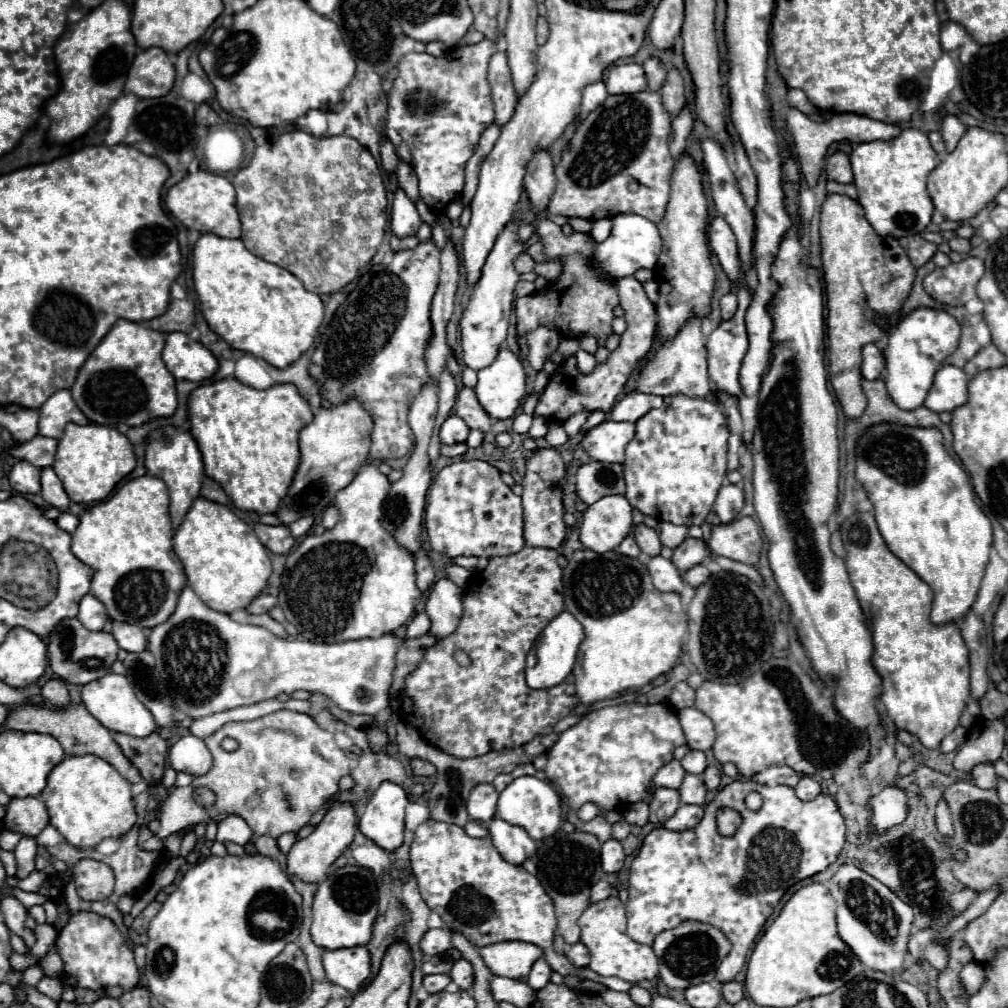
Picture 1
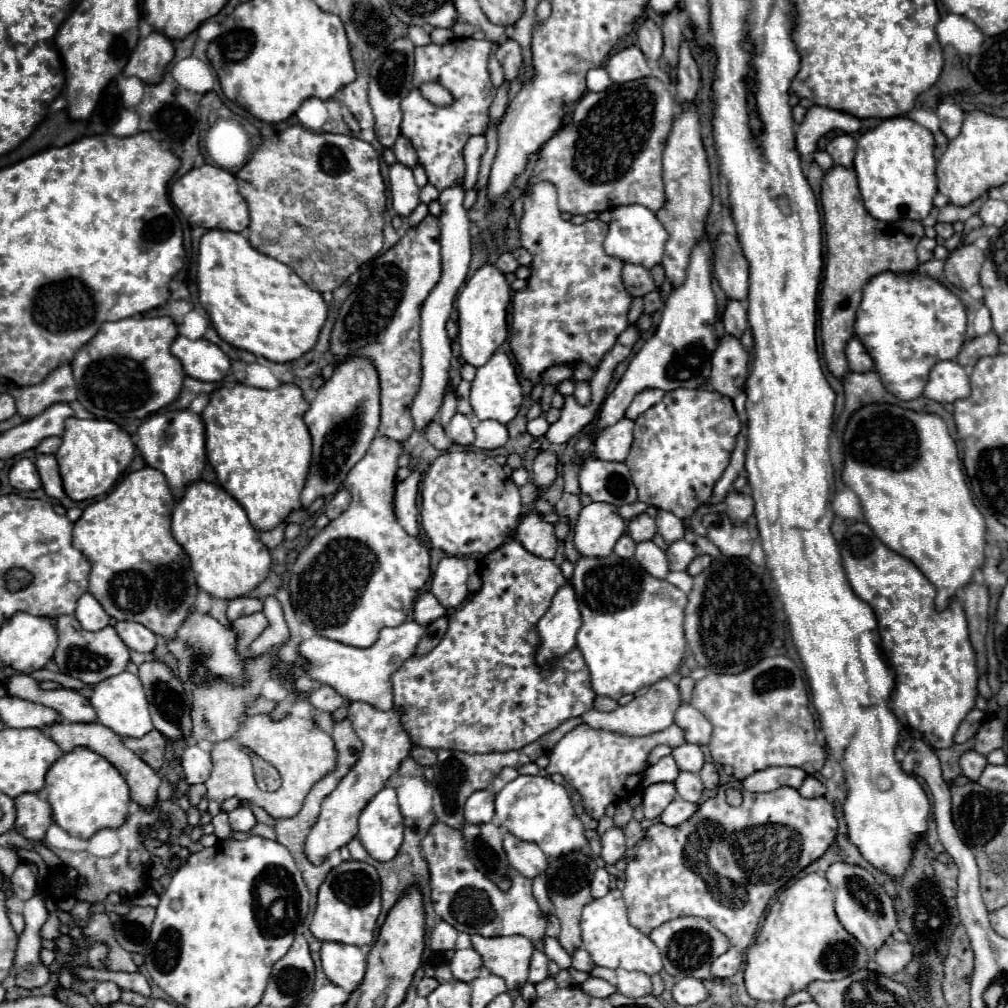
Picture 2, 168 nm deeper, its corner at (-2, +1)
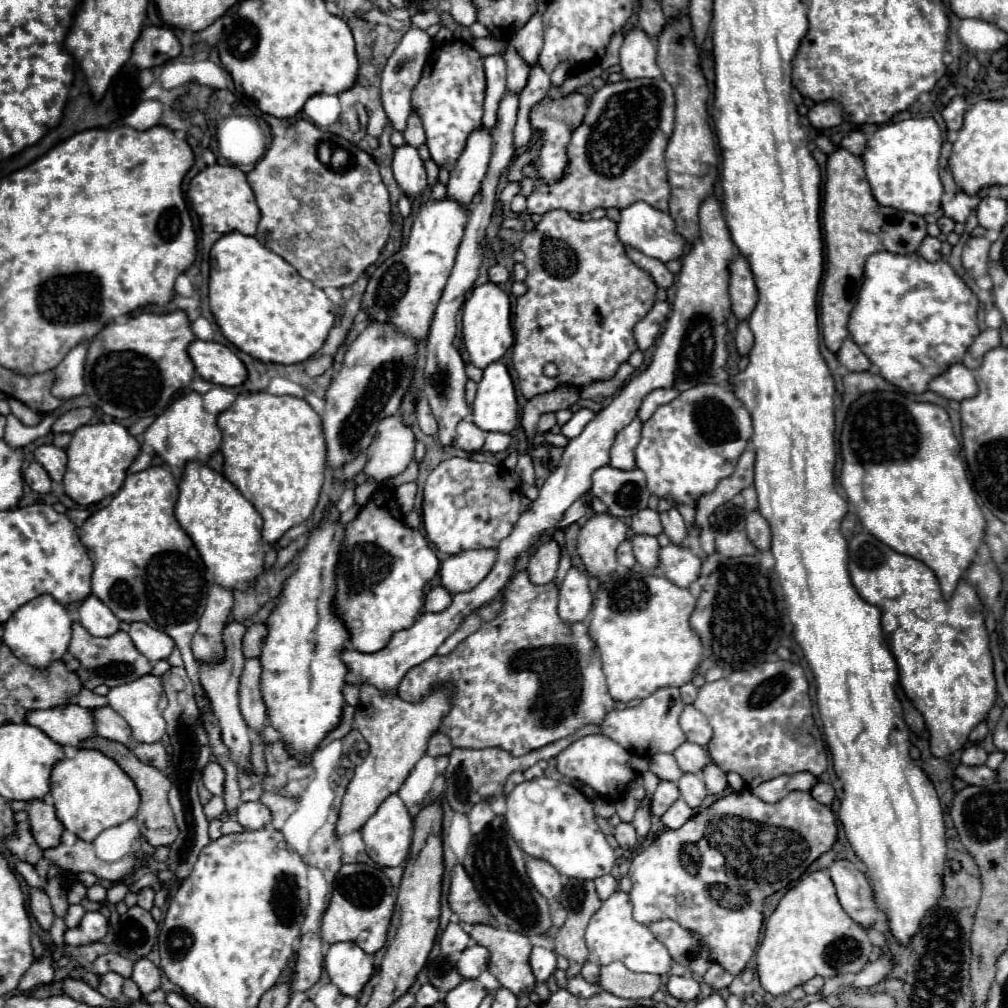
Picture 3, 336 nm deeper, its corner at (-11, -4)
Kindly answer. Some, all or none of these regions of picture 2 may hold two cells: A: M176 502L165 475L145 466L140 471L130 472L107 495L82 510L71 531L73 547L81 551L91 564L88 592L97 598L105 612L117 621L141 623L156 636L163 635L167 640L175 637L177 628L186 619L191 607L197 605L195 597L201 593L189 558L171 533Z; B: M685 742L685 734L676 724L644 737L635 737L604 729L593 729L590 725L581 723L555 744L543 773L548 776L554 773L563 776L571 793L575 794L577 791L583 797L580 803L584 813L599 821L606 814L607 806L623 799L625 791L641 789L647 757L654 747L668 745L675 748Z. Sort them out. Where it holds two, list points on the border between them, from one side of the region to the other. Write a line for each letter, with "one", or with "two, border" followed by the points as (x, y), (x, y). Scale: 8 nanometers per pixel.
A: one
B: one

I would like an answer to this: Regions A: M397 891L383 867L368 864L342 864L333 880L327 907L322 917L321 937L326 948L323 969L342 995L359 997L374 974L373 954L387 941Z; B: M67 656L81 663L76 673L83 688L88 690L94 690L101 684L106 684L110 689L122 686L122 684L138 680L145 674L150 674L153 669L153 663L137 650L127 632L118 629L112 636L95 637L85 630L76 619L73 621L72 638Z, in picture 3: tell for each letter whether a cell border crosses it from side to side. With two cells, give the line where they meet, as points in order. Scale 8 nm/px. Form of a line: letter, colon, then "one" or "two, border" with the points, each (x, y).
A: two, border (326, 946), (336, 941), (353, 941), (372, 955)
B: one

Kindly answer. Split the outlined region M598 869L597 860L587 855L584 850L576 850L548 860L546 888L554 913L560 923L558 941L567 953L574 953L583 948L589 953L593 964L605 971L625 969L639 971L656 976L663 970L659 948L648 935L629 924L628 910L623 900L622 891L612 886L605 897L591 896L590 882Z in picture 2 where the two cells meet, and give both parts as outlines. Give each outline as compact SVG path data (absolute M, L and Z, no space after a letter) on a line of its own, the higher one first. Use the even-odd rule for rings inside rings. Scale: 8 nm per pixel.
M576 850L576 852L564 854L557 859L548 860L548 868L544 873L547 894L552 903L552 913L560 923L558 941L567 953L572 954L582 948L580 919L582 909L594 899L591 896L590 882L597 869L597 860L591 855L587 855L584 850Z
M612 886L605 897L594 898L582 909L580 919L582 948L589 953L593 964L605 971L625 969L639 971L656 976L663 970L659 948L653 944L648 935L629 924L628 910L623 900L622 891Z

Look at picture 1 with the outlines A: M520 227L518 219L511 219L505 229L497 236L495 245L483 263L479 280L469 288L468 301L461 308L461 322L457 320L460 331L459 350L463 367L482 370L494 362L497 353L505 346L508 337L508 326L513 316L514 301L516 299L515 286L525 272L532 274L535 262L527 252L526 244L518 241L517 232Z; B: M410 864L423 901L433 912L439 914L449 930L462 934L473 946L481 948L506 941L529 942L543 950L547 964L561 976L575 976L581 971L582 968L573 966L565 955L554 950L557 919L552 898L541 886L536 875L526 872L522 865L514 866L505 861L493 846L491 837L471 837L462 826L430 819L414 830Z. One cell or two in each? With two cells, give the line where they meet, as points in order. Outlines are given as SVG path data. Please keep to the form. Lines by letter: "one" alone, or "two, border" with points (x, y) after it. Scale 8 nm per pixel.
A: two, border (524, 251), (521, 251), (512, 261), (512, 266), (522, 276)
B: one

